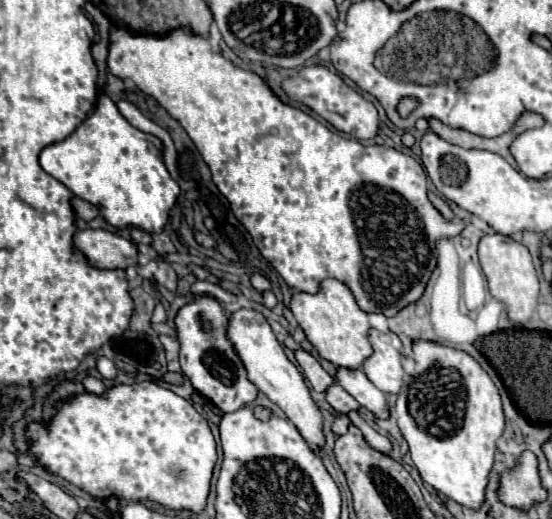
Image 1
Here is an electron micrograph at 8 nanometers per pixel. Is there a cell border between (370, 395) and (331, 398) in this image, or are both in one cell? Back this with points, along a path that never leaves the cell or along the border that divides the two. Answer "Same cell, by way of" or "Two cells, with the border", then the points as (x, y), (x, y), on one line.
Two cells, with the border (336, 381), (350, 396), (353, 396), (360, 403), (361, 407)

